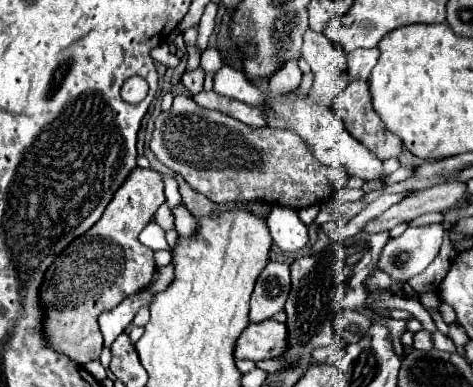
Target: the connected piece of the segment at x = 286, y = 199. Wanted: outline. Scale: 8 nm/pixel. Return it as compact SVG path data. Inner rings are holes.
M184 95L174 97L172 107L156 117L150 149L166 167L180 173L192 189L214 203L266 201L304 209L346 189L350 177L344 167L318 163L308 143L294 131L252 129L222 111L204 109Z

